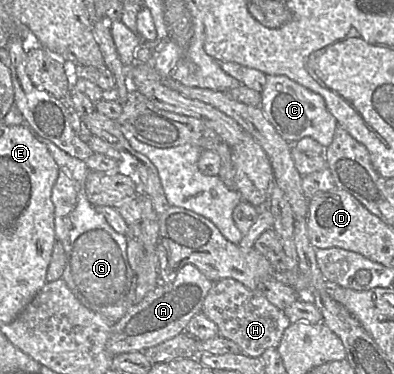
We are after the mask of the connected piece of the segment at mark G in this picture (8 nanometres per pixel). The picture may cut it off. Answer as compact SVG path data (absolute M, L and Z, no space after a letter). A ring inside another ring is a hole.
M41 138L58 165L59 174L53 186L51 200L54 205L54 230L65 253L65 268L62 280L75 297L88 309L102 315L112 324L117 323L136 303L137 275L127 256L127 238L117 233L98 213L86 196L86 178L90 171L86 161L67 154L51 141Z

